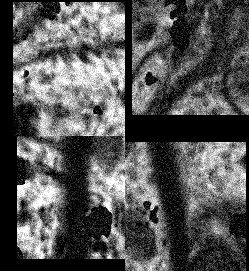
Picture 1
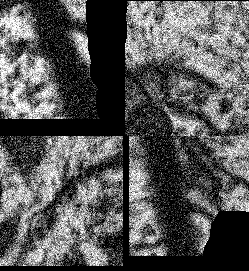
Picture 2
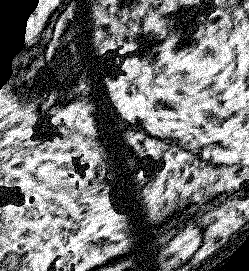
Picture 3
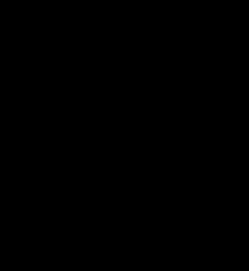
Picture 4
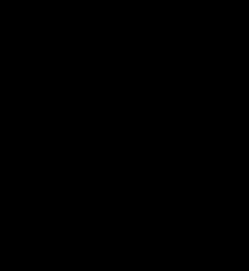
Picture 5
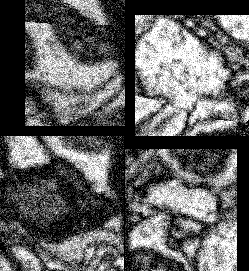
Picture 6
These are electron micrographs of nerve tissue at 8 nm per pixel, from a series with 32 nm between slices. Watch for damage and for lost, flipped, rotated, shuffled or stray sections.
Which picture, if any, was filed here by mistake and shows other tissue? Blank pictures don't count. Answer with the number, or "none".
6

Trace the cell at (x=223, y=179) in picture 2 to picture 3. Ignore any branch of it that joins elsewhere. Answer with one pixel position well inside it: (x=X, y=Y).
(x=179, y=250)

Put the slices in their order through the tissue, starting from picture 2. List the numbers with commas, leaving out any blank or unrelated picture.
2, 1, 3

